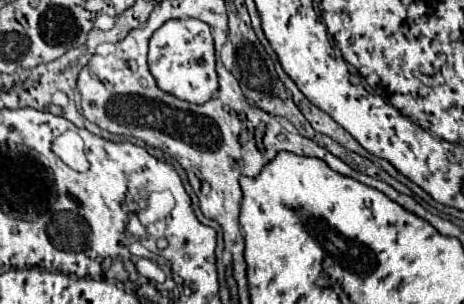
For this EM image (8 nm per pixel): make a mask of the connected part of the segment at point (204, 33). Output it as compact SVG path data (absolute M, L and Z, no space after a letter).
M180 18L164 22L149 41L148 66L160 90L184 96L192 104L198 104L198 94L214 94L218 90L218 76L214 70L214 40L212 30L198 18Z

